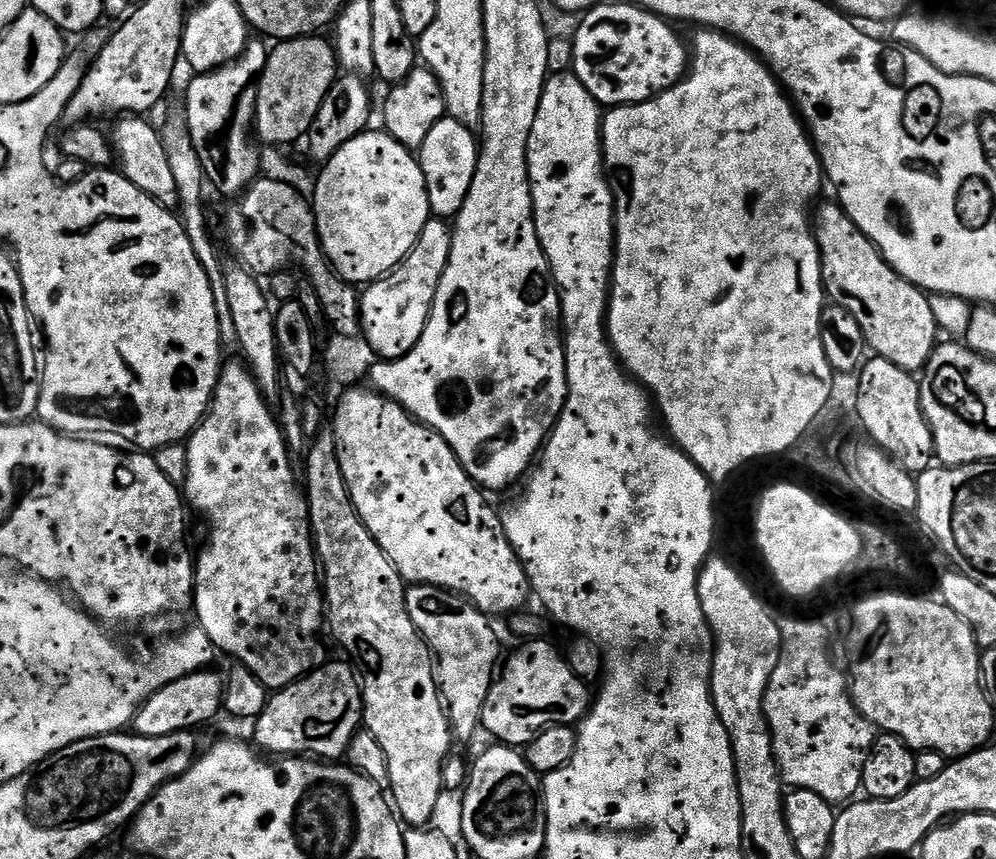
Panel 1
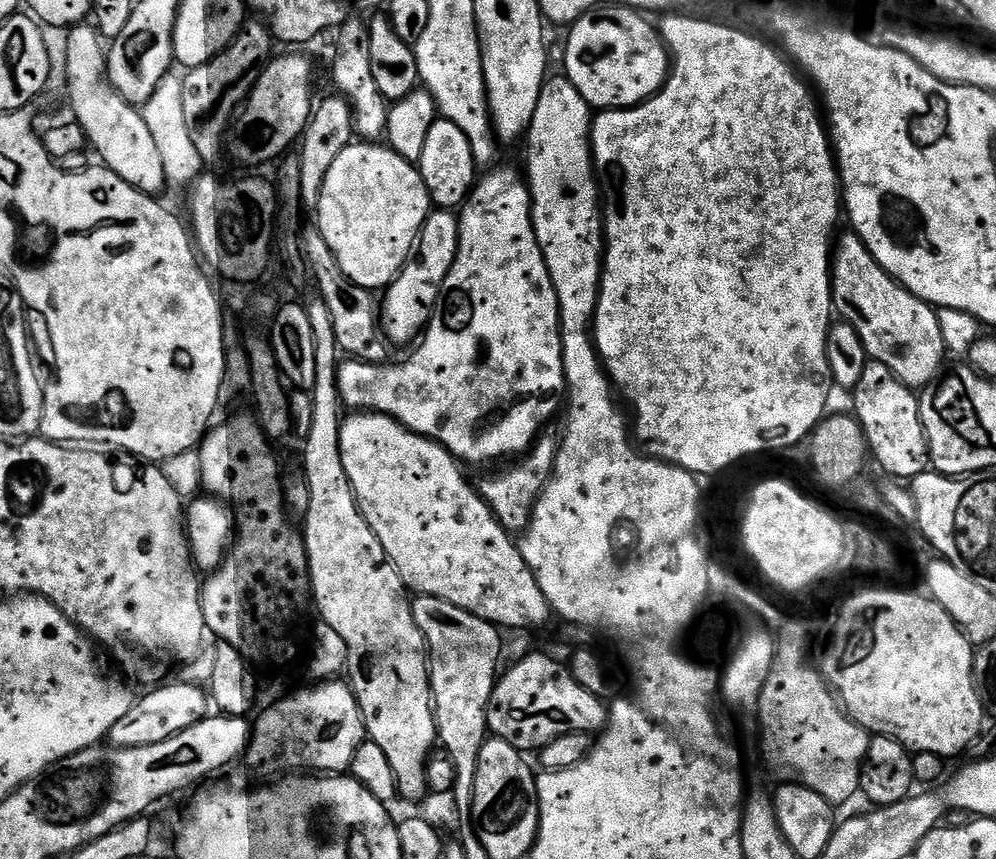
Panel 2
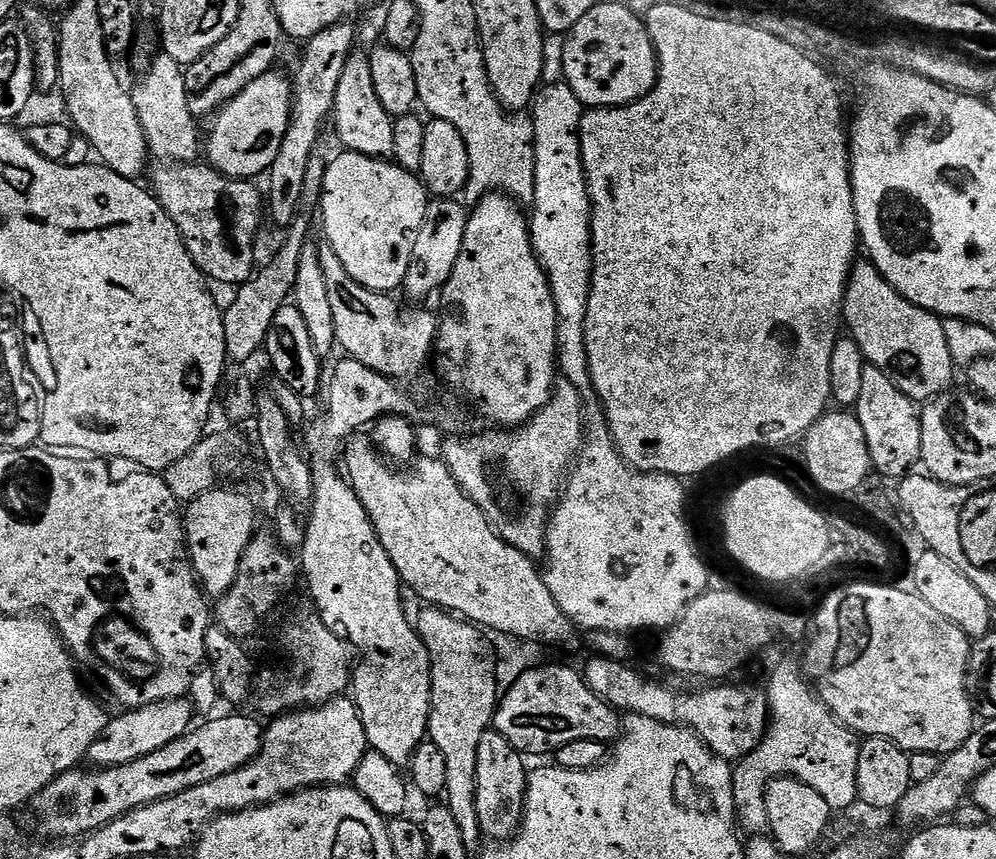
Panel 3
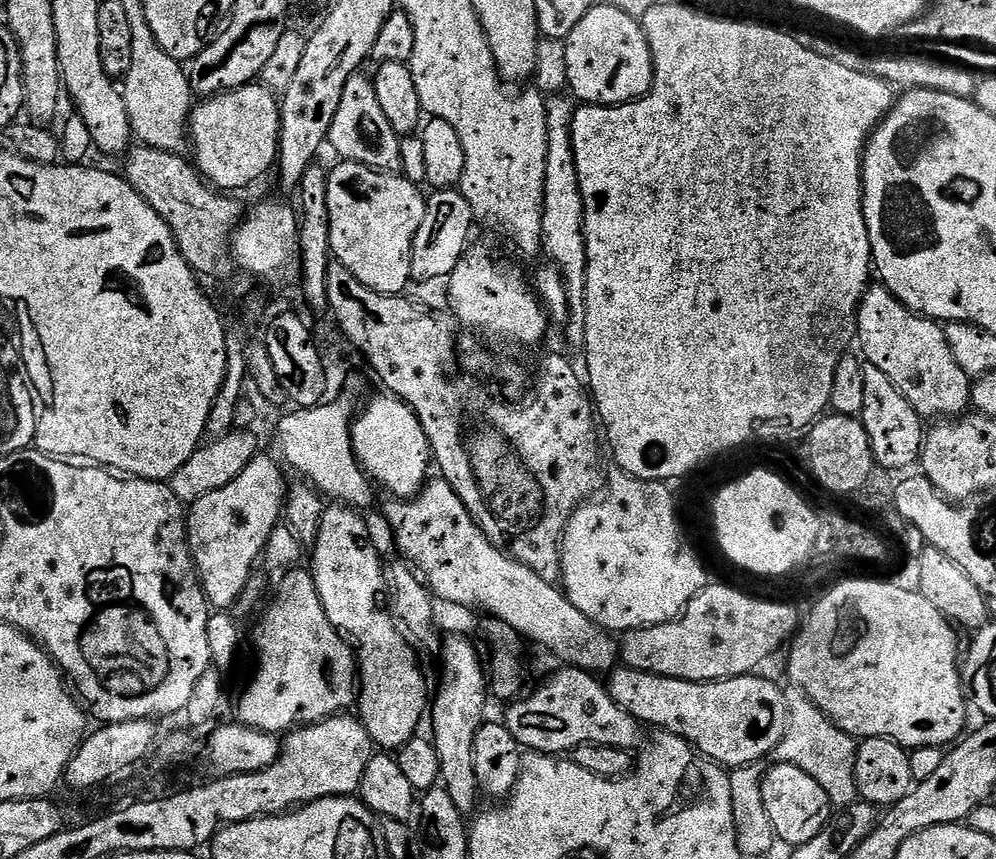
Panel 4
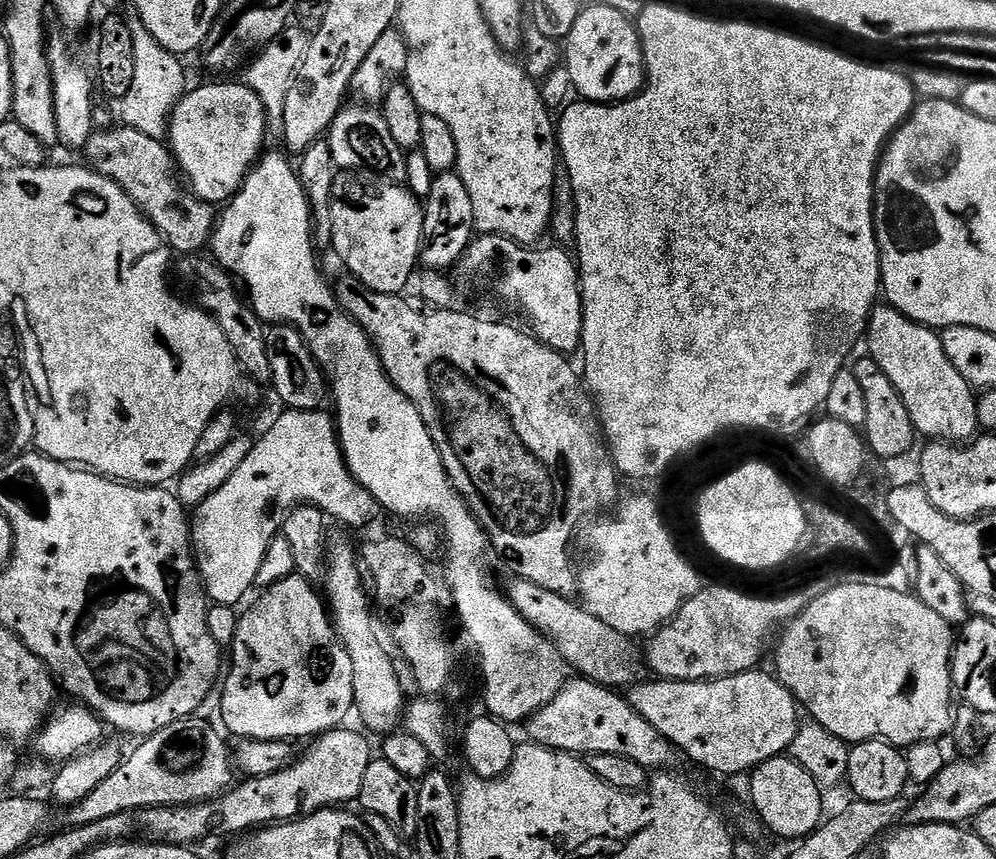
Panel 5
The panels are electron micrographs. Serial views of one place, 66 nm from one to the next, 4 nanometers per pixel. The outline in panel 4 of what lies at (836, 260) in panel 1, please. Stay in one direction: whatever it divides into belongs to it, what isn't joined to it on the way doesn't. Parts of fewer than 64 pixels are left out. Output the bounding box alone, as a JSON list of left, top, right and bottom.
[856,282,972,418]

